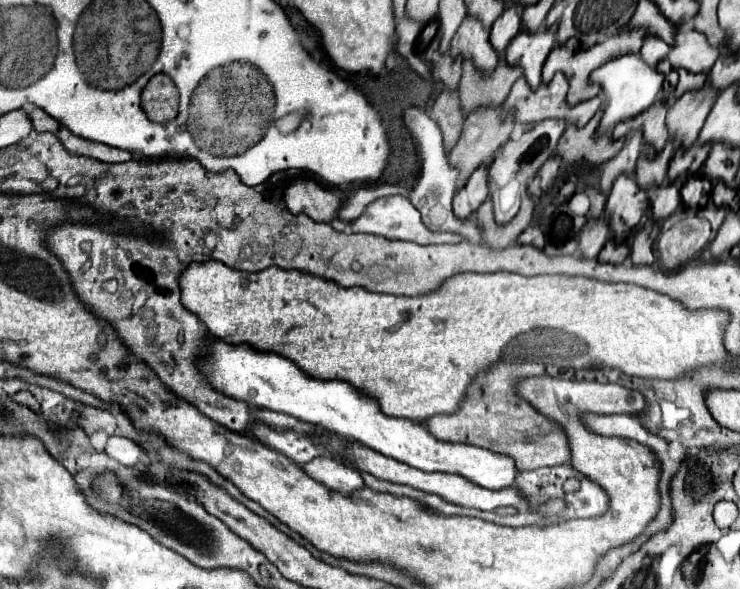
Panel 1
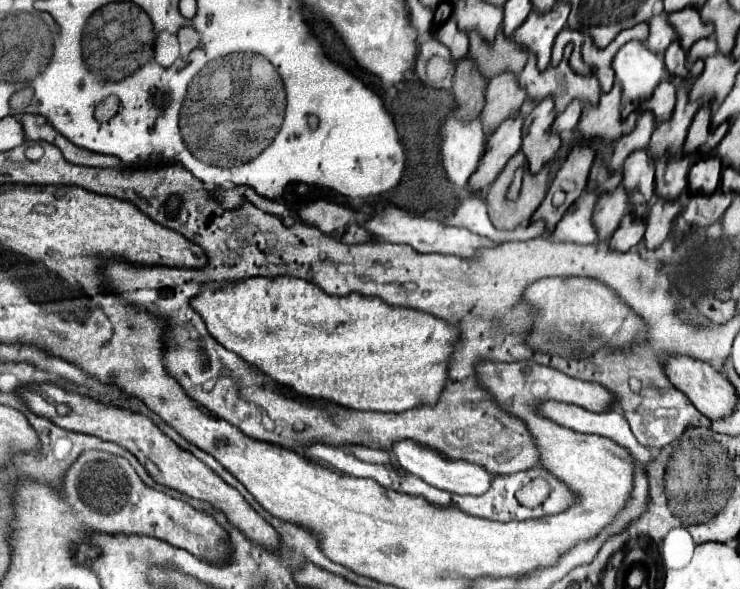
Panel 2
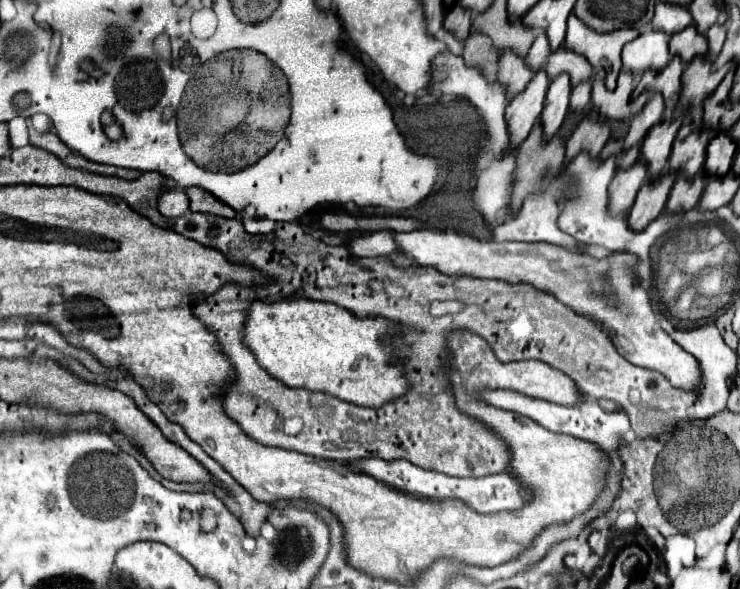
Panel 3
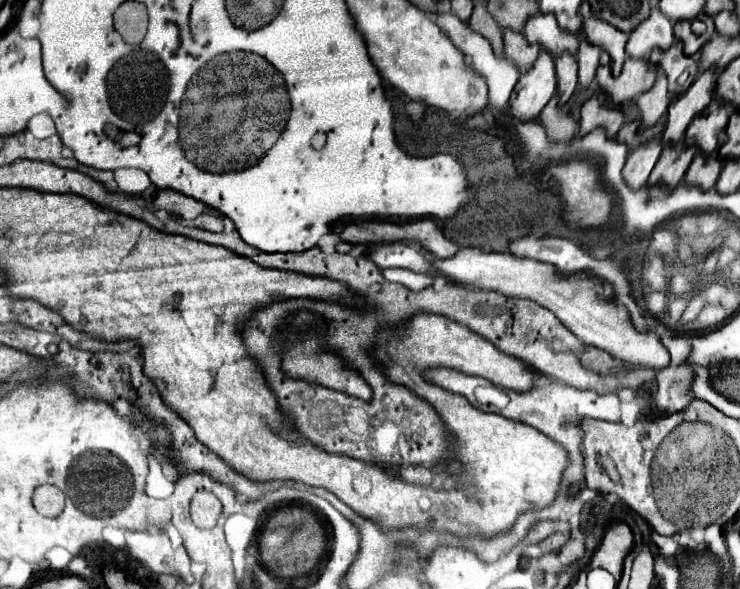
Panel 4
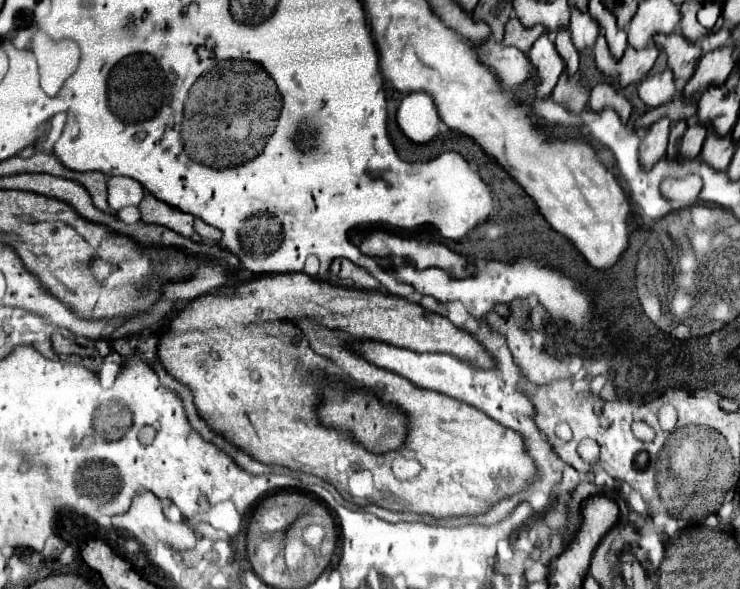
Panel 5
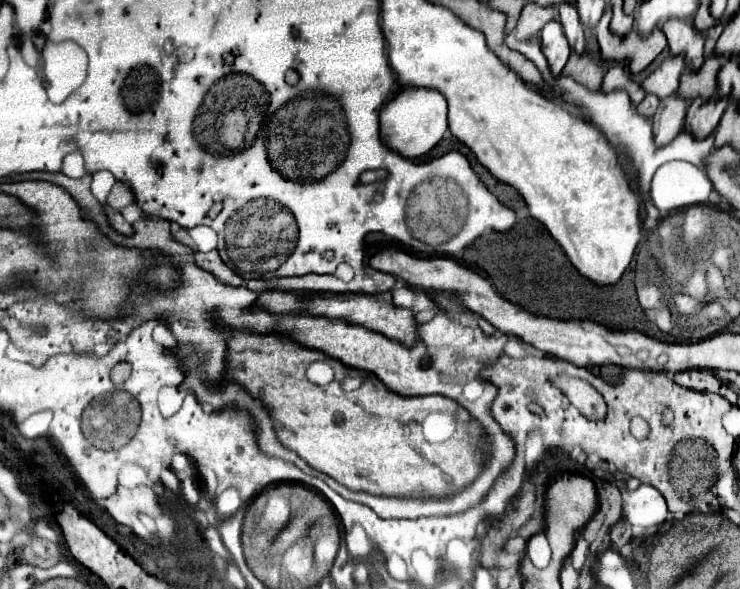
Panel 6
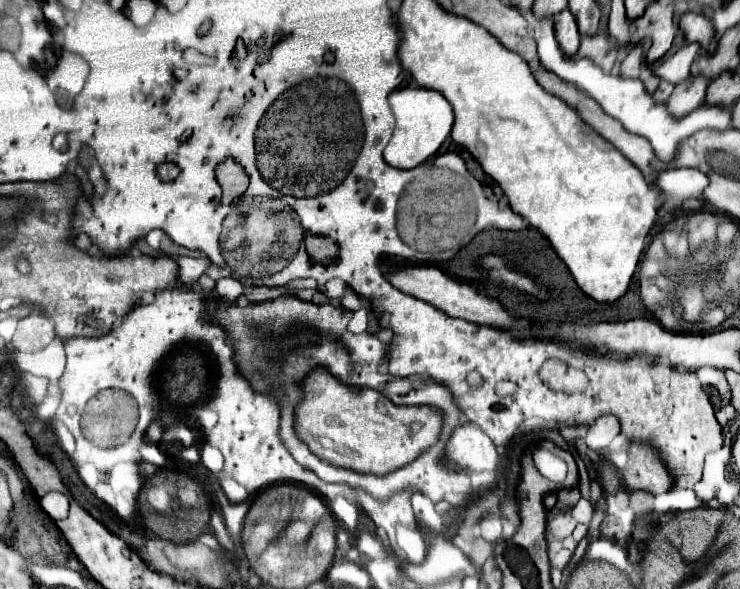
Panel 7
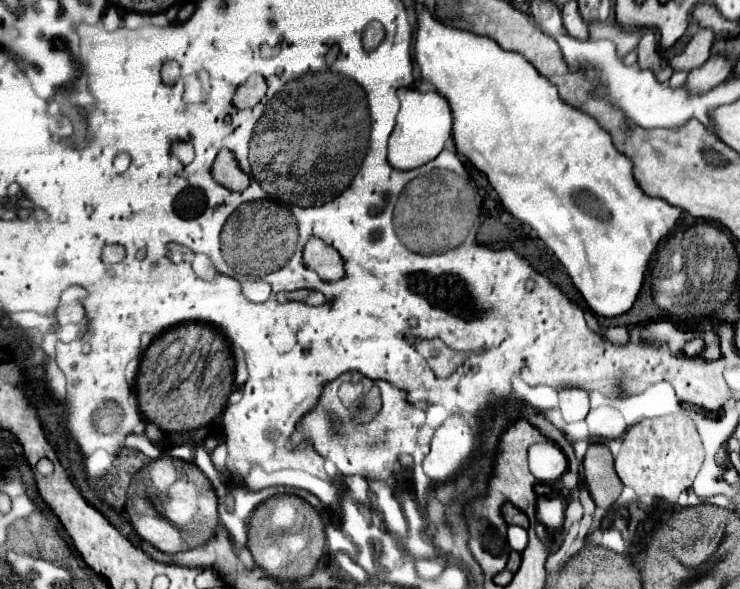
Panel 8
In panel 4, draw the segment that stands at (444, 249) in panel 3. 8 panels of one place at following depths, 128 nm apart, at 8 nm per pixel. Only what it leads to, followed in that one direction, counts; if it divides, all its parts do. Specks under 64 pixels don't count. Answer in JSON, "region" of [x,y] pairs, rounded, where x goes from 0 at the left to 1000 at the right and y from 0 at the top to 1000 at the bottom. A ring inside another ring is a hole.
{"region":[[[624,421],[616,435],[605,441],[589,441],[578,428],[573,428],[578,445],[584,445],[595,462],[611,472],[619,482],[638,486],[646,492],[670,492],[684,503],[716,506],[743,530],[789,584],[808,587],[824,598],[832,608],[841,608],[859,621],[873,625],[900,625],[905,618],[905,601],[889,577],[886,564],[865,567],[857,560],[846,523],[830,520],[830,513],[819,503],[819,489],[811,486],[800,469],[778,465],[778,469],[757,469],[743,448],[730,448],[714,438],[697,438],[692,431],[670,431],[670,428],[649,428],[646,421]]]}

